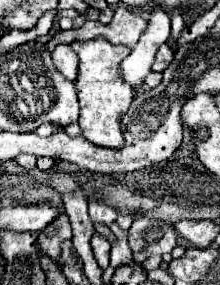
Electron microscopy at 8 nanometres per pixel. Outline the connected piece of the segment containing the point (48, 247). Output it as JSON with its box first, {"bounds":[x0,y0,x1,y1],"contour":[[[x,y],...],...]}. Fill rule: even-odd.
{"bounds":[38,214,72,258],"contour":[[[60,214],[52,224],[48,224],[40,236],[38,236],[38,246],[40,250],[50,256],[50,258],[58,258],[60,256],[60,244],[72,236],[70,230],[70,220],[66,214]]]}

